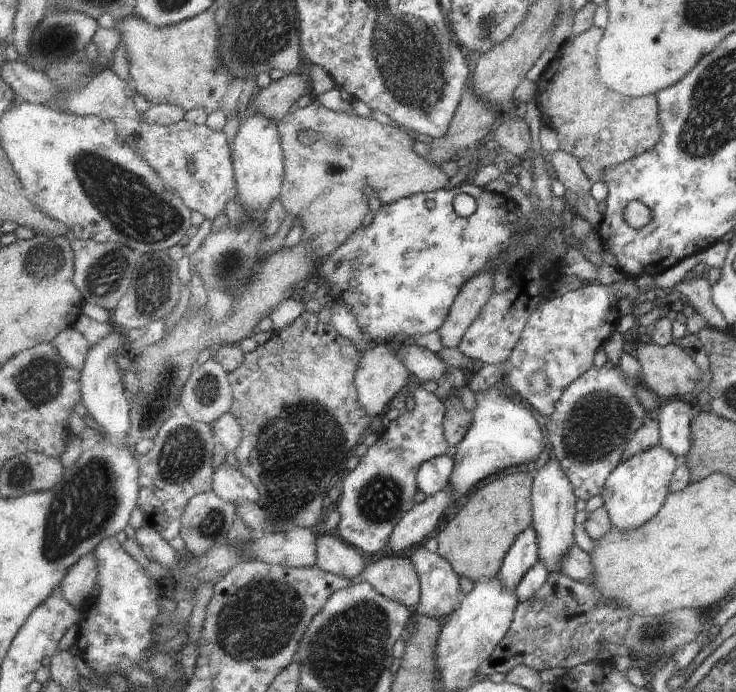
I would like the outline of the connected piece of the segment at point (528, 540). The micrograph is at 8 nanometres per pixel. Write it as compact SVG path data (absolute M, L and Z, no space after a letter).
M532 526L520 535L507 556L498 576L504 586L514 593L527 574L541 561L539 552L539 532Z

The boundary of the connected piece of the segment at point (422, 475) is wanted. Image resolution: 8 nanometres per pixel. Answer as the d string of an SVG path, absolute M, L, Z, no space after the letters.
M447 455L432 459L419 472L419 487L428 496L434 497L446 490L455 473L456 461Z

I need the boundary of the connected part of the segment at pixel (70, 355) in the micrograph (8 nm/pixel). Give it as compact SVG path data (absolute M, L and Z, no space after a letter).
M77 326L65 330L53 343L70 366L77 368L80 372L85 369L87 353L91 349L91 344L87 336L80 332Z

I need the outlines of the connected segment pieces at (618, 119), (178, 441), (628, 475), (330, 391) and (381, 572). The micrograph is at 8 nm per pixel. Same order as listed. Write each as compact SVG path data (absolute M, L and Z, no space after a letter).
M592 25L583 33L568 38L535 82L536 90L533 94L538 107L542 110L542 122L556 132L559 148L578 160L592 184L601 181L606 170L615 164L626 162L650 150L657 144L661 133L655 95L646 98L624 98L624 95L612 92L610 87L599 80L597 52L603 41L602 35L603 29Z
M181 412L164 423L155 441L154 450L139 458L143 472L139 504L146 521L169 541L181 536L188 503L195 496L215 490L214 450L220 440L214 425L197 421Z
M662 445L641 452L626 462L620 462L607 478L601 494L611 526L617 531L631 531L652 520L659 513L669 493L669 486L678 459Z
M304 312L296 321L294 321L288 328L276 332L276 334L269 339L266 343L263 343L257 347L255 351L246 355L244 364L230 373L231 383L235 390L235 401L232 407L232 412L238 417L238 420L244 427L243 441L238 447L236 452L237 460L240 465L240 470L244 473L244 476L251 480L255 484L257 493L260 494L260 498L256 498L254 504L250 504L248 501L242 501L238 504L238 514L243 522L252 529L257 536L263 533L268 533L275 529L281 533L289 533L297 528L319 530L314 528L322 522L322 514L324 514L324 496L328 494L328 488L332 486L334 478L338 476L338 472L344 468L342 464L348 462L352 450L363 442L362 436L370 430L372 426L373 416L368 412L368 409L361 401L361 394L357 387L357 373L365 354L355 345L352 339L346 338L340 334L340 331L336 328L336 325L331 322L329 324L323 324L318 320L316 313Z
M410 555L407 558L390 556L390 558L384 558L375 563L369 562L358 580L362 583L373 584L383 595L387 595L388 598L395 599L413 609L423 601L421 578Z

